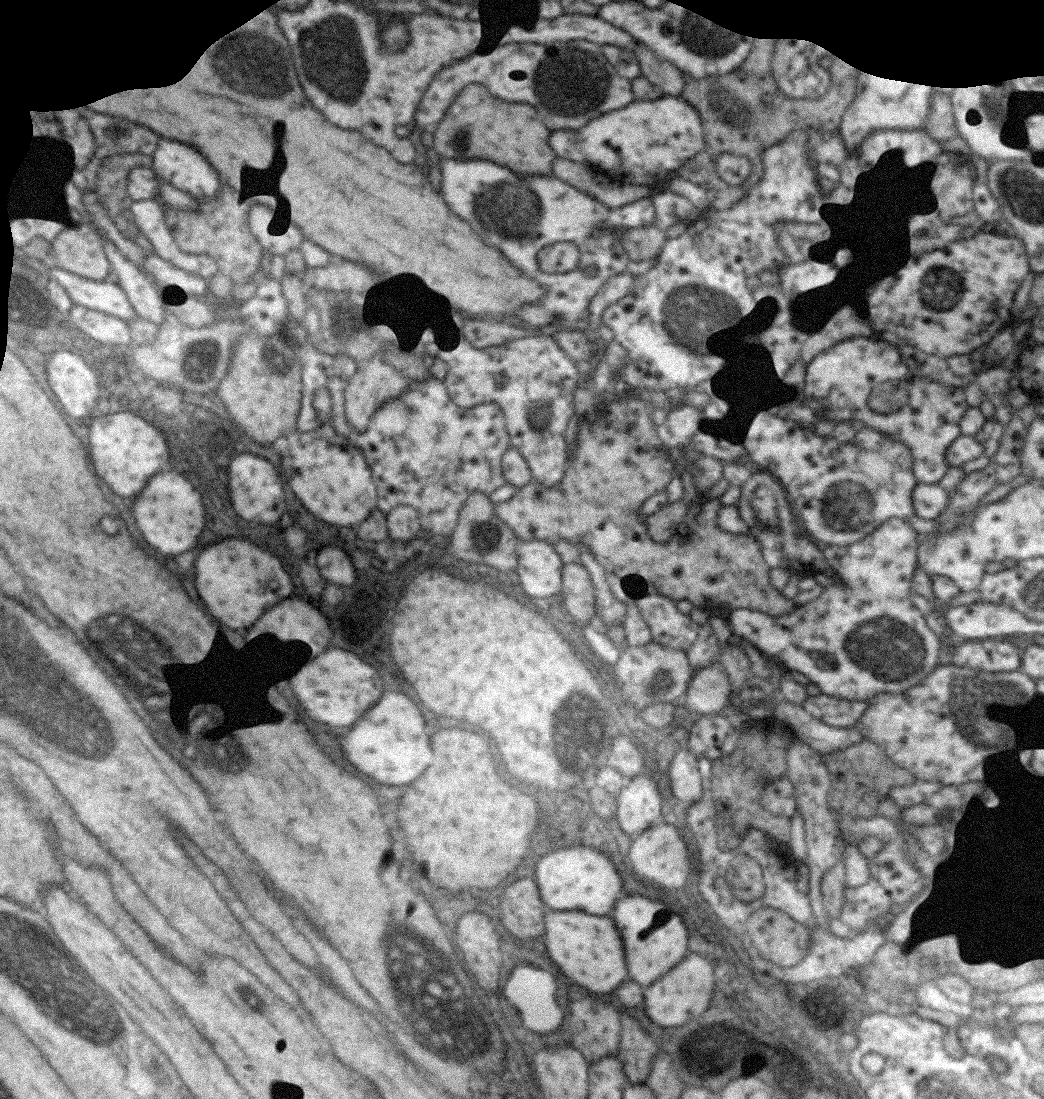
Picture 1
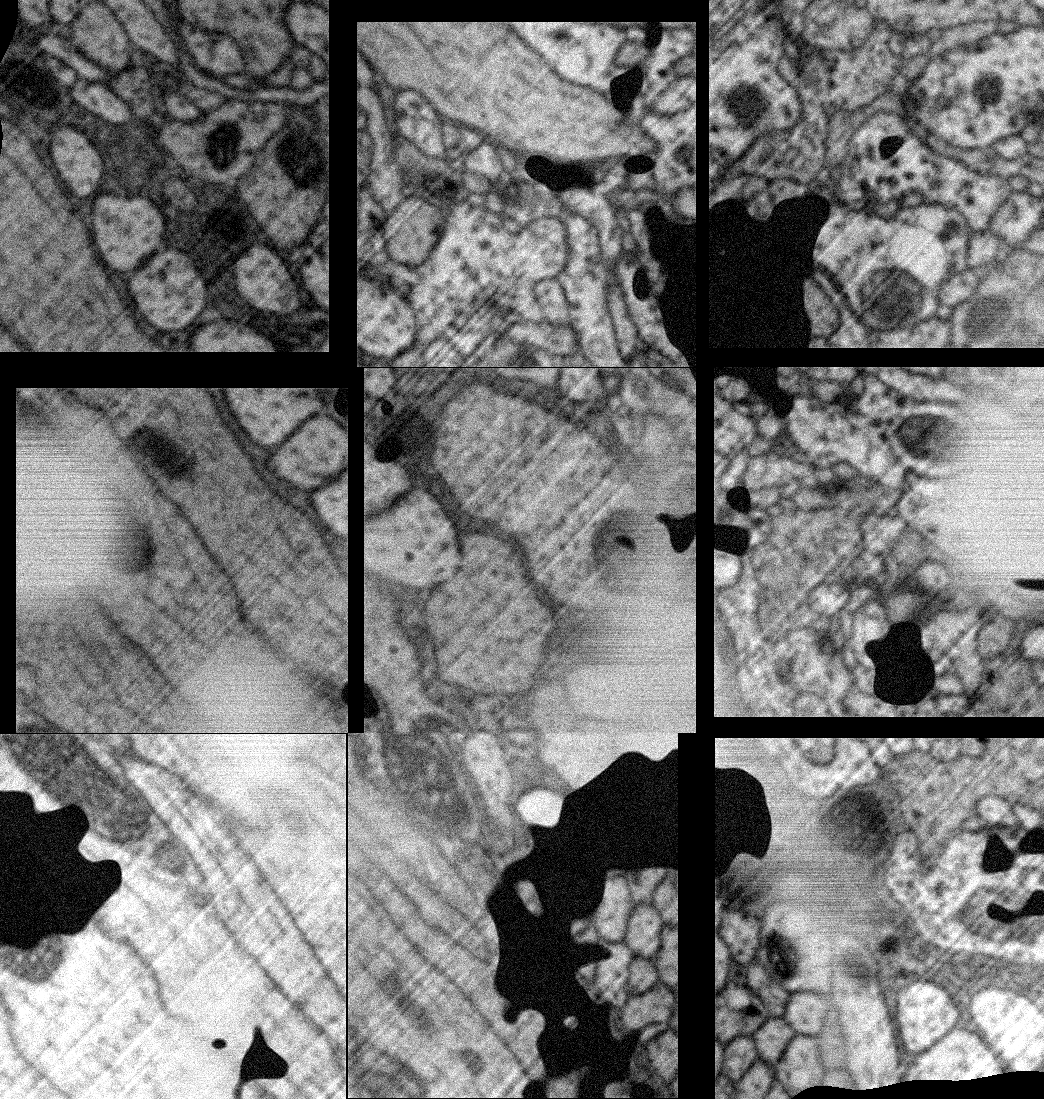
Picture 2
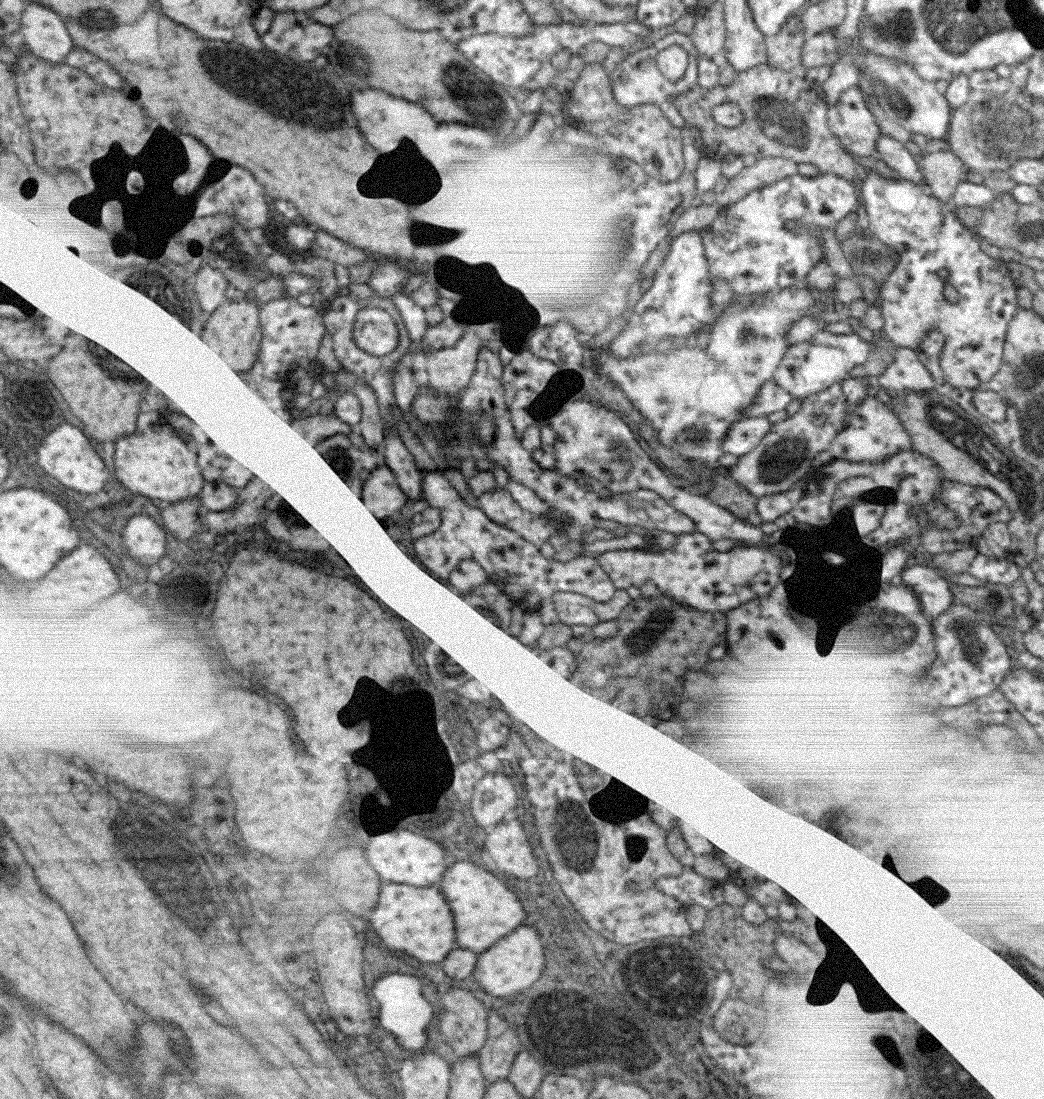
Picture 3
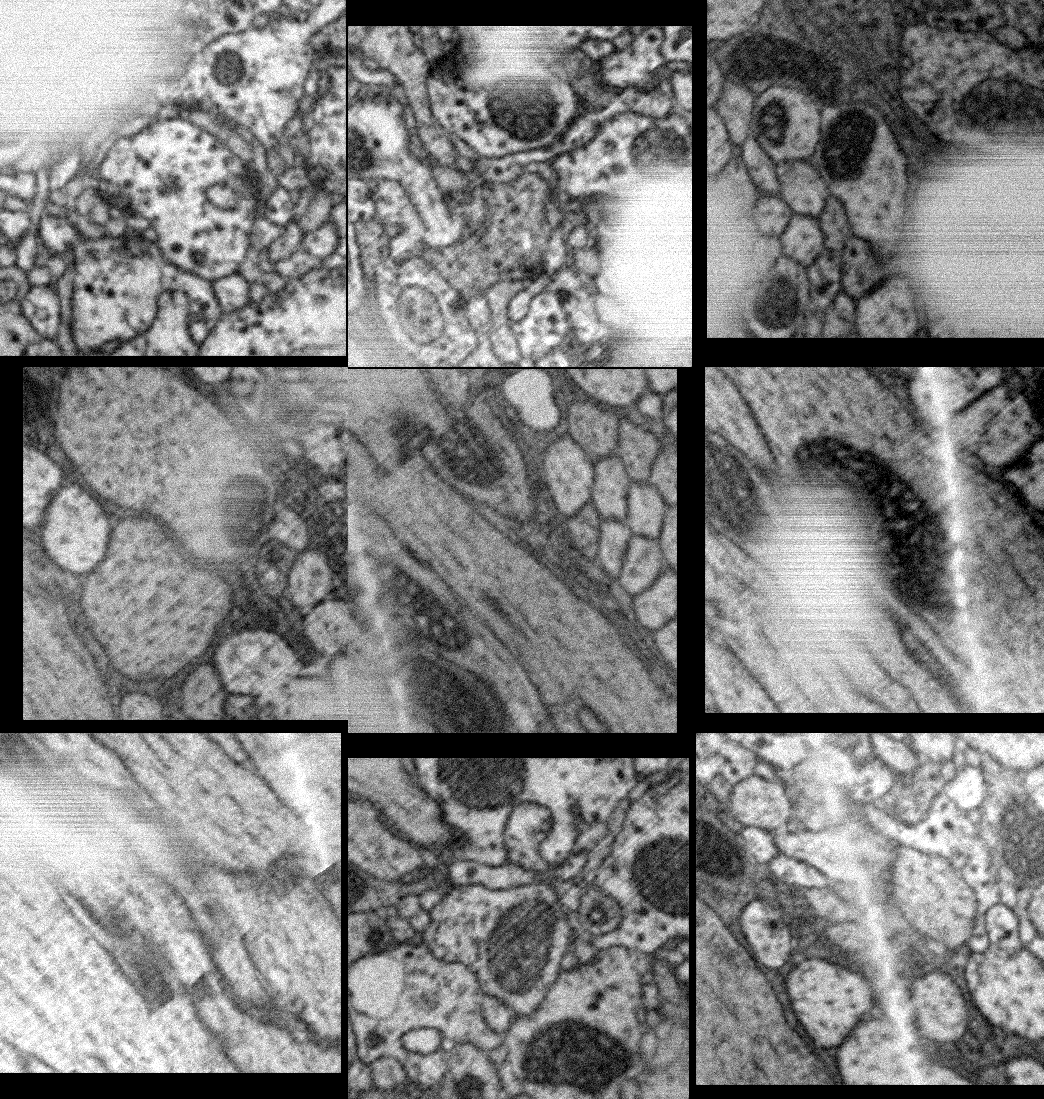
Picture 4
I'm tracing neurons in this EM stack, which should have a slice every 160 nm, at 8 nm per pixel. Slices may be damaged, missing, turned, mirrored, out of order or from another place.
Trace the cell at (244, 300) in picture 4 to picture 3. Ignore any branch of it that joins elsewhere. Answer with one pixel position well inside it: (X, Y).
(742, 437)

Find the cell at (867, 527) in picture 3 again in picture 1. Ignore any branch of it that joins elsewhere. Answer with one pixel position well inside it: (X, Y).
(1042, 518)

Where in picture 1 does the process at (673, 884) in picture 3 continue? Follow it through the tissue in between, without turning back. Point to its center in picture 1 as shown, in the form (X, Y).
(865, 905)

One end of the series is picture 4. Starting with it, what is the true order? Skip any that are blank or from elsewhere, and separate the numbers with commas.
4, 1, 2, 3

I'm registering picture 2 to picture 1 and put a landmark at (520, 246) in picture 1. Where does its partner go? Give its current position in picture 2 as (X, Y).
(564, 68)

